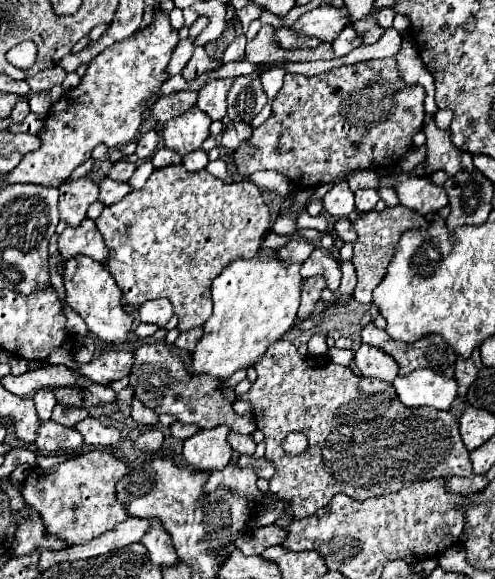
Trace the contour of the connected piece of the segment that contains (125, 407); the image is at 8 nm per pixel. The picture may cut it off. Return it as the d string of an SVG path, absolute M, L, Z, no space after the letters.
M127 387L124 391L118 393L118 401L116 401L116 405L120 407L120 411L122 411L124 415L130 415L130 399L132 399L132 395L134 395L133 387Z

